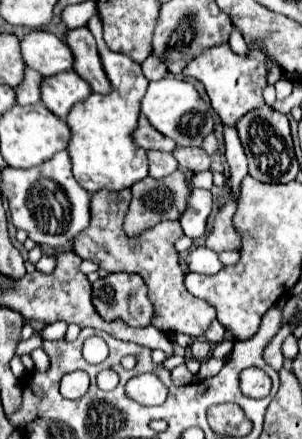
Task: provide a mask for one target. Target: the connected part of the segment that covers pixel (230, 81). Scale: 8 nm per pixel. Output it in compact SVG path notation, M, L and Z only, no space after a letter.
M220 45L220 47L212 47L202 51L198 57L194 57L186 69L184 69L184 77L194 77L198 79L212 103L214 113L222 119L222 123L226 125L236 125L236 121L240 121L246 113L260 109L264 105L262 99L262 91L268 85L266 83L266 55L262 51L258 51L256 47L250 49L250 57L240 57L236 55L230 45Z

